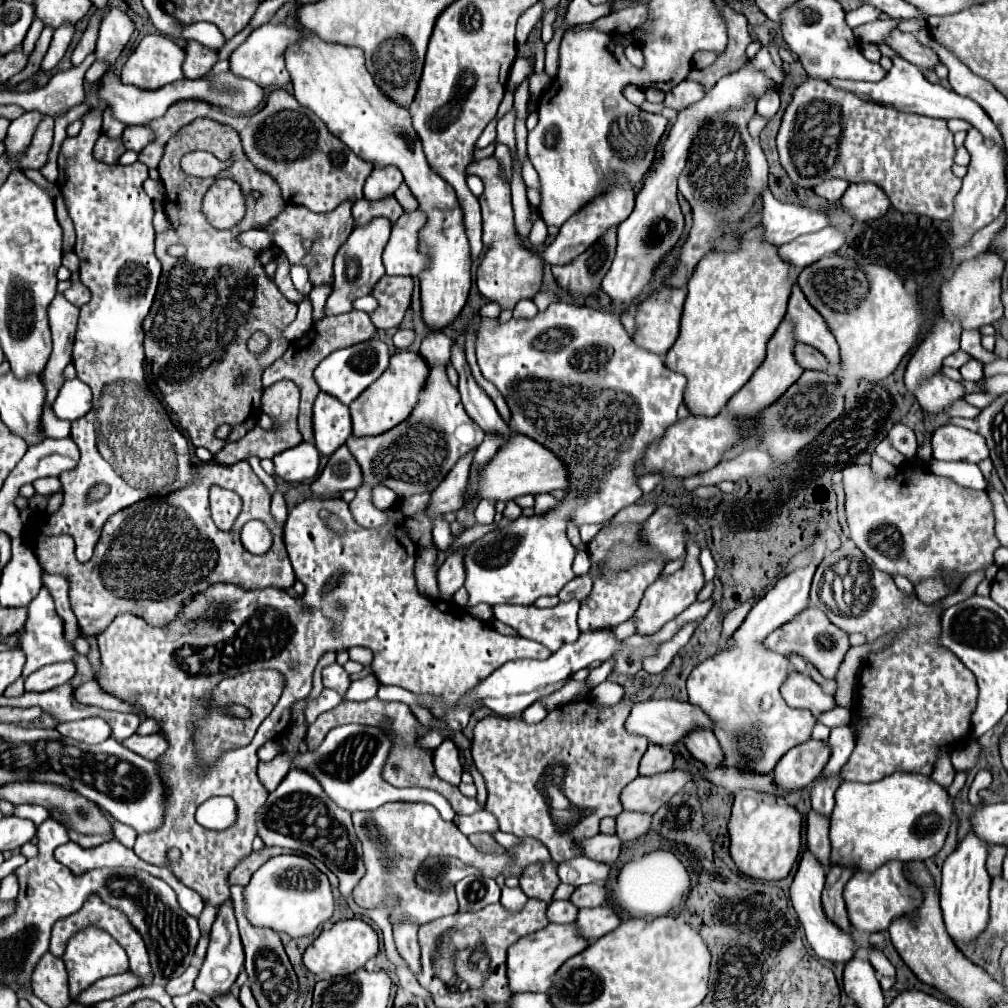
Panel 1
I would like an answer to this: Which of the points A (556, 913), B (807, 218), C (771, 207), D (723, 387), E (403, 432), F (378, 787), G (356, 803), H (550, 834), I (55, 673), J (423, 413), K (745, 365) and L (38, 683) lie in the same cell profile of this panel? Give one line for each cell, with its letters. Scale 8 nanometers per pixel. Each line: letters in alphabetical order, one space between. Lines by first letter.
A
B C
D K
E J
F G
H
I L

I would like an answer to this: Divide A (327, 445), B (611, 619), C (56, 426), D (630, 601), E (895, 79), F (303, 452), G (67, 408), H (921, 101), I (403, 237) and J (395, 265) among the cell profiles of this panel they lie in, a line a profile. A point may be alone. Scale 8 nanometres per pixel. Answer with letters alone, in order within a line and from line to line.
A
B D
C
E H
F
G
I J

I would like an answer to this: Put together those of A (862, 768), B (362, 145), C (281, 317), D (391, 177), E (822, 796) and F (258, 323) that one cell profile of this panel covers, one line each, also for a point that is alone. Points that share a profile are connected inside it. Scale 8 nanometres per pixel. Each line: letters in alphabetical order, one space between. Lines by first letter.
A
B
C F
D
E

